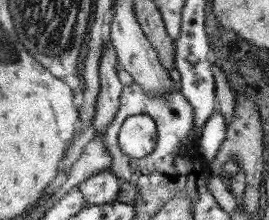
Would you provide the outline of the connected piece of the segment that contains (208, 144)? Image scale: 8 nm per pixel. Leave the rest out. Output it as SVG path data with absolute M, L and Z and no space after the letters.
M217 108L203 125L203 132L201 132L201 139L197 142L196 152L208 163L213 164L227 131L225 117Z

